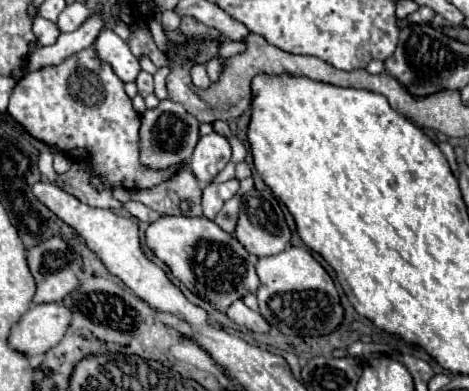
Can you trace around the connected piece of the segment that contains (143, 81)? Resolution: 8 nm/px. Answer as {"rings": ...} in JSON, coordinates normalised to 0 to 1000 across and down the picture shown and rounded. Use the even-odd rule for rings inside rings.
{"rings":[[[299,184],[294,199],[290,199],[290,215],[294,215],[294,240],[299,240],[299,246],[324,240],[324,194],[320,194],[320,189]]]}

